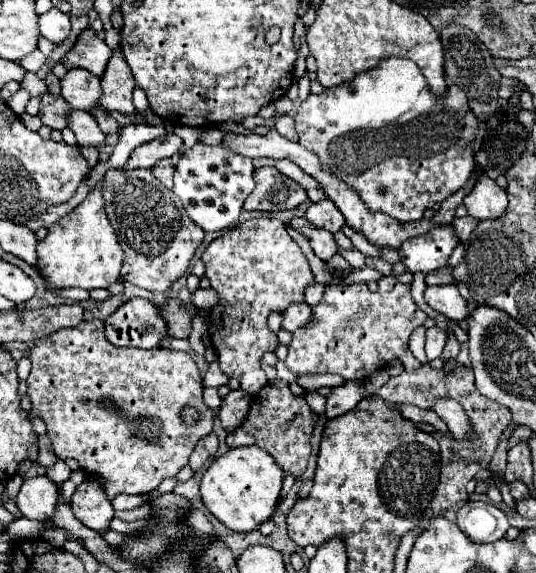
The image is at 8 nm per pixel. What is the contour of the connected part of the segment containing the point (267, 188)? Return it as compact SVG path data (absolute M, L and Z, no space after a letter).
M258 168L254 180L256 188L244 202L246 210L278 212L296 208L306 200L304 188L276 168Z

